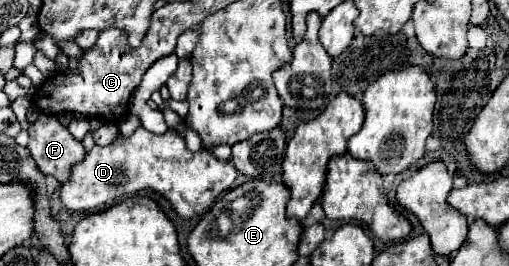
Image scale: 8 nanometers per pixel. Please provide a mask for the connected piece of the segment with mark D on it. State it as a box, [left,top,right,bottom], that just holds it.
[60,130,238,218]

